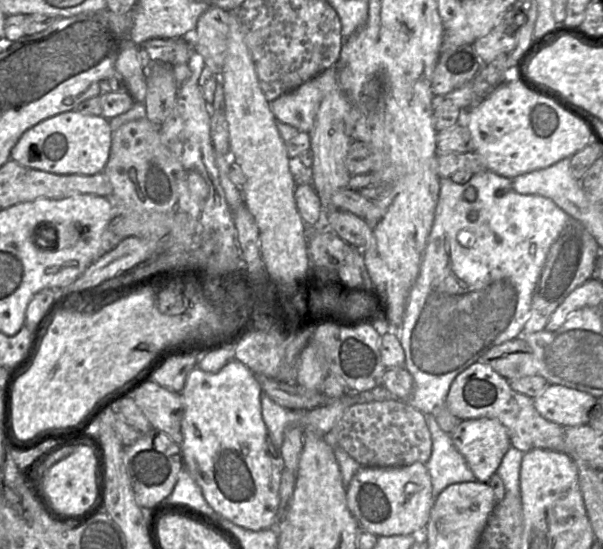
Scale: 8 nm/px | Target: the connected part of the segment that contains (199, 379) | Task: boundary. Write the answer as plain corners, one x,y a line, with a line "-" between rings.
237,359
230,360
218,372
205,372
201,370
199,367
195,367
188,374
184,388
181,392
184,404
184,415
182,419
183,442
180,447
185,467
190,472
197,484
200,486
205,500
216,513
218,513
222,517
226,518
227,520
233,522
238,526
253,531
259,531
276,527
276,525
280,521
281,499
279,489
281,483
281,473
282,470
285,468
283,459
280,456
279,451
273,445
269,436
269,431
262,417
262,393
263,391
260,383
256,378
256,374
253,371
251,371
245,364
243,364

